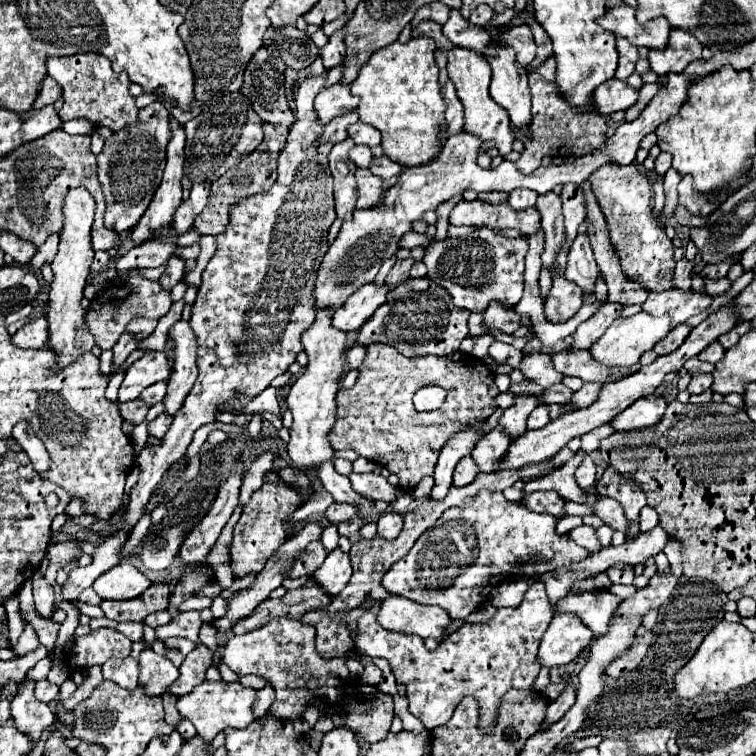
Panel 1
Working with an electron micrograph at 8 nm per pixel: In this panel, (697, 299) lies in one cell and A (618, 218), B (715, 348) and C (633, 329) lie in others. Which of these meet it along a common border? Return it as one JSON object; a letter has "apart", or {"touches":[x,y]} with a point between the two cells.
{"A":{"touches":[662,291]},"B":"apart","C":{"touches":[659,316]}}

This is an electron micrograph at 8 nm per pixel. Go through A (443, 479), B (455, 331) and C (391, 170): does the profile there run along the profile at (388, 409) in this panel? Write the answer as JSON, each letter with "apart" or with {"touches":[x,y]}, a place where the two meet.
{"A":{"touches":[450,437]},"B":{"touches":[406,355]},"C":"apart"}

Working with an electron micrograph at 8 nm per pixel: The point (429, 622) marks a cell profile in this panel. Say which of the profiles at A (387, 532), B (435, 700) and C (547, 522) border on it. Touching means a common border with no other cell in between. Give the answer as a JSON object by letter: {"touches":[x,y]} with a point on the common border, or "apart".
{"A":"apart","B":{"touches":[390,629]},"C":{"touches":[424,604]}}

